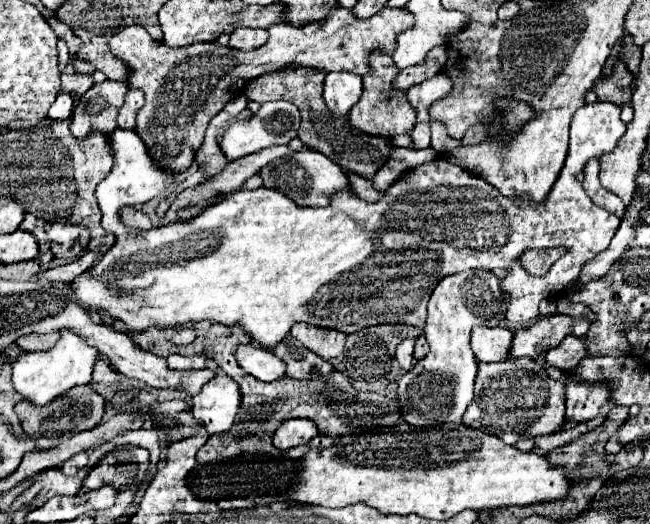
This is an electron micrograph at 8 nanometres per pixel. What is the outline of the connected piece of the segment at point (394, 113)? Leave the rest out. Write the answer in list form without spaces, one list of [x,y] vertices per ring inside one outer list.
[[[372,52],[370,58],[370,72],[364,76],[364,92],[358,100],[358,104],[350,110],[352,126],[364,130],[372,136],[384,136],[394,138],[398,134],[410,134],[416,122],[416,112],[406,100],[406,94],[402,90],[392,88],[392,78],[398,74],[398,66],[394,60],[384,52]]]

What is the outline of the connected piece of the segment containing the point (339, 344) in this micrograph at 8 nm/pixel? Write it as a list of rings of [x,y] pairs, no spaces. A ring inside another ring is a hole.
[[[294,324],[290,328],[290,334],[302,346],[306,346],[310,352],[320,356],[322,360],[340,356],[344,350],[344,342],[346,342],[344,332],[330,330],[330,328],[318,328],[318,326],[310,326],[310,324]]]

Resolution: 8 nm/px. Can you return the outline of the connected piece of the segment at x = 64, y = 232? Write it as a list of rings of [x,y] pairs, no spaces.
[[[52,224],[48,228],[48,240],[50,240],[50,252],[56,258],[74,260],[78,258],[90,240],[90,232],[84,226],[72,226],[72,224]]]

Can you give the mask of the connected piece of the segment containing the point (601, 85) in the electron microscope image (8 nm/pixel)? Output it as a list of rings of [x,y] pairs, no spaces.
[[[618,62],[614,66],[614,74],[610,78],[600,78],[594,84],[594,92],[598,94],[600,100],[608,100],[612,104],[630,104],[632,100],[632,82],[634,76],[624,68],[624,62]]]

